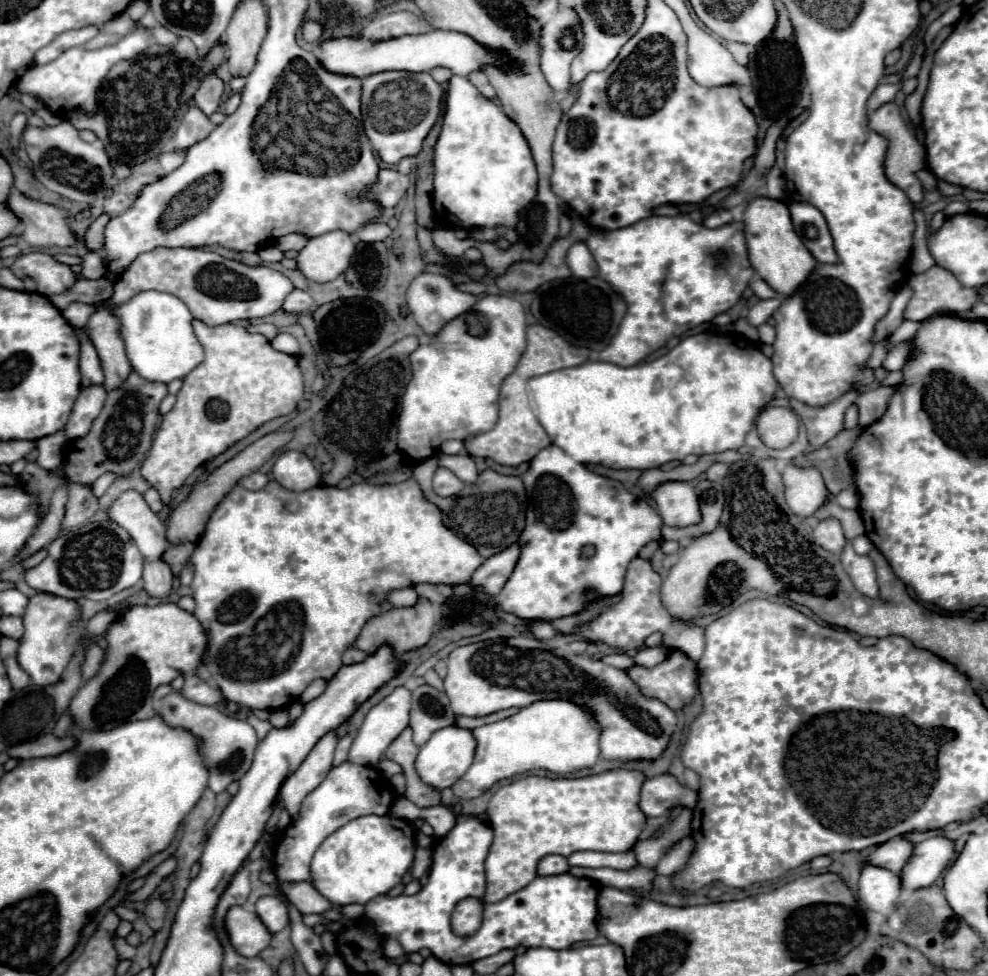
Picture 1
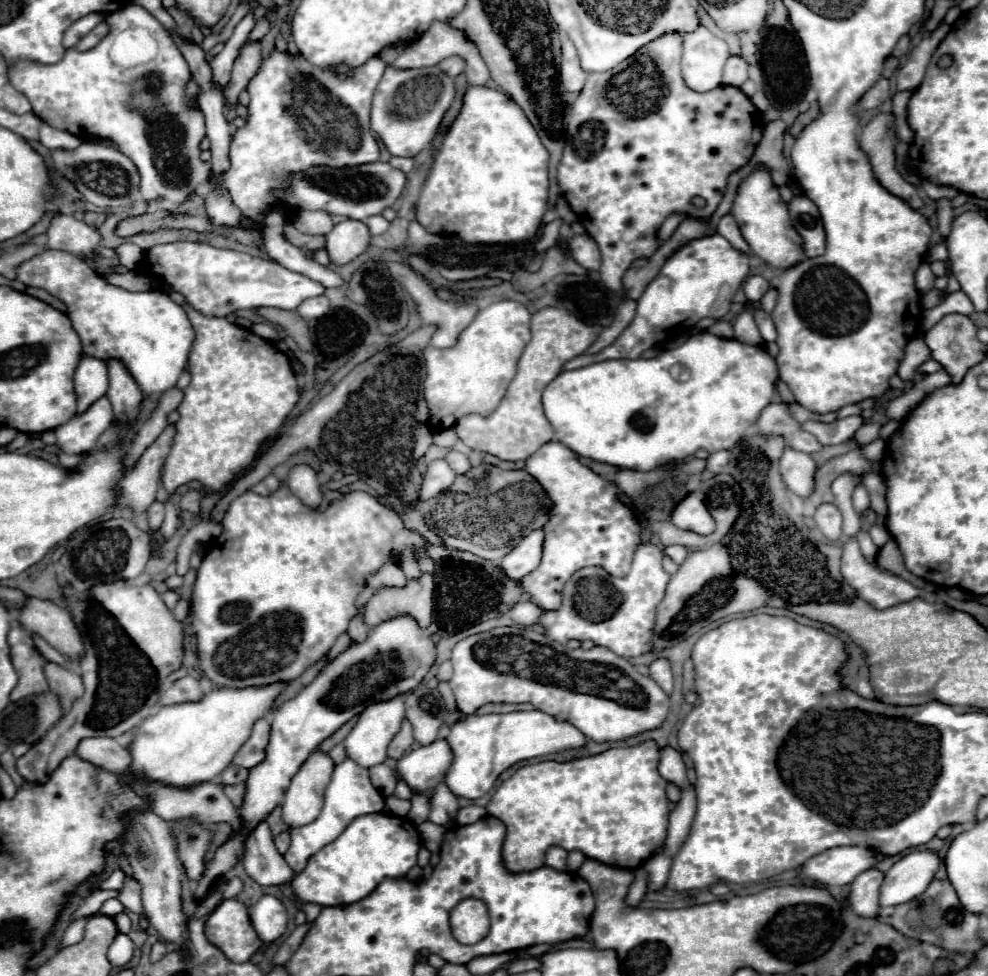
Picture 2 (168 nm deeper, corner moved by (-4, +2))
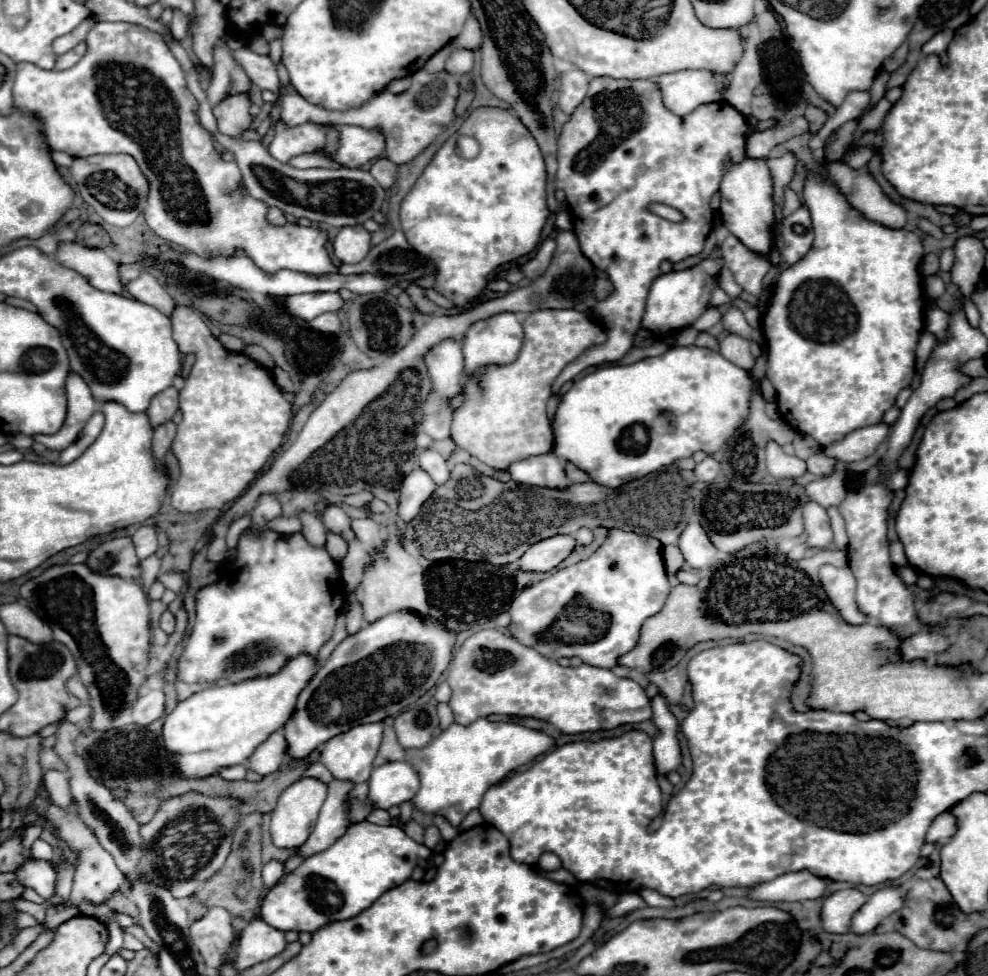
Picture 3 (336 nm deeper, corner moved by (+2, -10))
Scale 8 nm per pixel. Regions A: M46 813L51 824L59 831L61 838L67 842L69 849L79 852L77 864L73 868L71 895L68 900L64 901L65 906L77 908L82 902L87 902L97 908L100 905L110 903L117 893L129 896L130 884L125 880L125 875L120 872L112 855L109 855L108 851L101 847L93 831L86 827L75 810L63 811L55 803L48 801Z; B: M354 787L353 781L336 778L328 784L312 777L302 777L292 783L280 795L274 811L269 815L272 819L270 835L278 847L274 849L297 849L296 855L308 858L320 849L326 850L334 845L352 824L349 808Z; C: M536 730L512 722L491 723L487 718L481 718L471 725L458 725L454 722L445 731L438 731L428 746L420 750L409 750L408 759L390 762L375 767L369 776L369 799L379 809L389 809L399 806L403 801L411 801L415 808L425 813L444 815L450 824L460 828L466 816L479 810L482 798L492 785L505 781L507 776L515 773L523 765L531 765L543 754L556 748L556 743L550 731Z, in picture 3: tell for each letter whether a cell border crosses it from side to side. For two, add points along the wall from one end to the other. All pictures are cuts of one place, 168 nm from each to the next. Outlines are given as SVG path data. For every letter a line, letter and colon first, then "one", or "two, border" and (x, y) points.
A: one
B: two, border (328, 784), (317, 819), (307, 838), (298, 849)
C: two, border (408, 759), (419, 776), (420, 784), (411, 799), (412, 801)

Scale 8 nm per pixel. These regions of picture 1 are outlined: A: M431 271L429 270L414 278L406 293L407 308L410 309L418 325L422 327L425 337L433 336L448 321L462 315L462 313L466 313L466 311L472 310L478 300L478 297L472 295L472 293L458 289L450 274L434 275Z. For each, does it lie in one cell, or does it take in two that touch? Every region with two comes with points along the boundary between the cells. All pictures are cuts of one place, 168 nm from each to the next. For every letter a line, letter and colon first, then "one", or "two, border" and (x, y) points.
A: one

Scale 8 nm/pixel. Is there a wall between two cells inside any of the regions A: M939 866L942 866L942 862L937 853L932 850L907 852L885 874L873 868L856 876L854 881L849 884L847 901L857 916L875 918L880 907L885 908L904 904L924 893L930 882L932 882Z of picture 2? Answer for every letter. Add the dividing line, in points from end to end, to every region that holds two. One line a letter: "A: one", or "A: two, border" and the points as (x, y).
A: two, border (885, 874), (878, 892), (878, 903), (880, 906)

